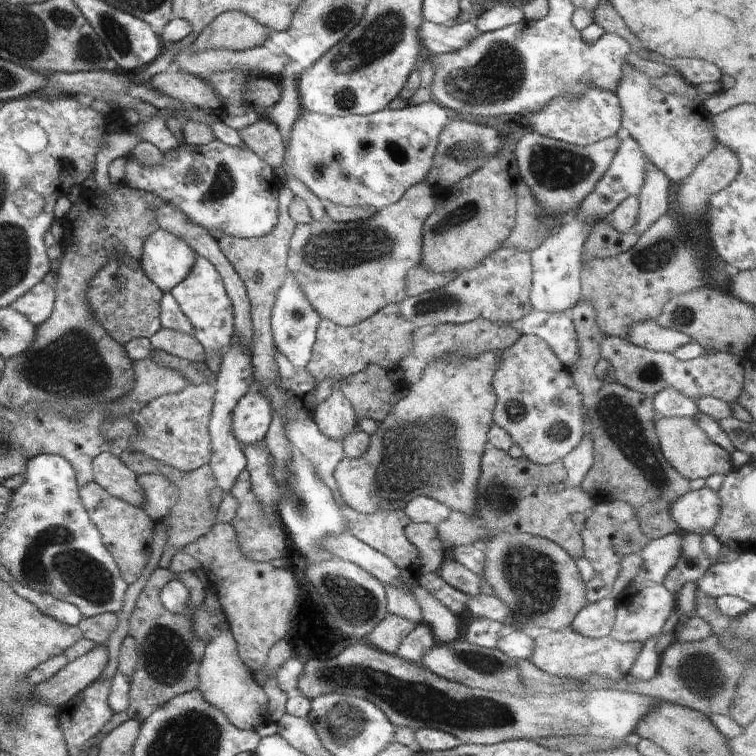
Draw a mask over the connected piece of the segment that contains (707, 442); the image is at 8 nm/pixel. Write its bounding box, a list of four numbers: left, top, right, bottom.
[654,416,733,479]

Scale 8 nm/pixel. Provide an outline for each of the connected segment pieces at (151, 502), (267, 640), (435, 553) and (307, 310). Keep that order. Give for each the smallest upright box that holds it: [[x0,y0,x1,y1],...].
[[137,474,179,521],[182,523,296,673],[405,522,446,575],[271,273,322,370]]

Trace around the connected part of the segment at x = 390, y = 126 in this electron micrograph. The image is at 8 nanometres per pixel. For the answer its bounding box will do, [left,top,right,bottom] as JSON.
[283,100,452,210]

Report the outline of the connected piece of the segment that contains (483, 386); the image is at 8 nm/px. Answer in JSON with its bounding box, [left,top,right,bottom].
[333,349,506,515]

